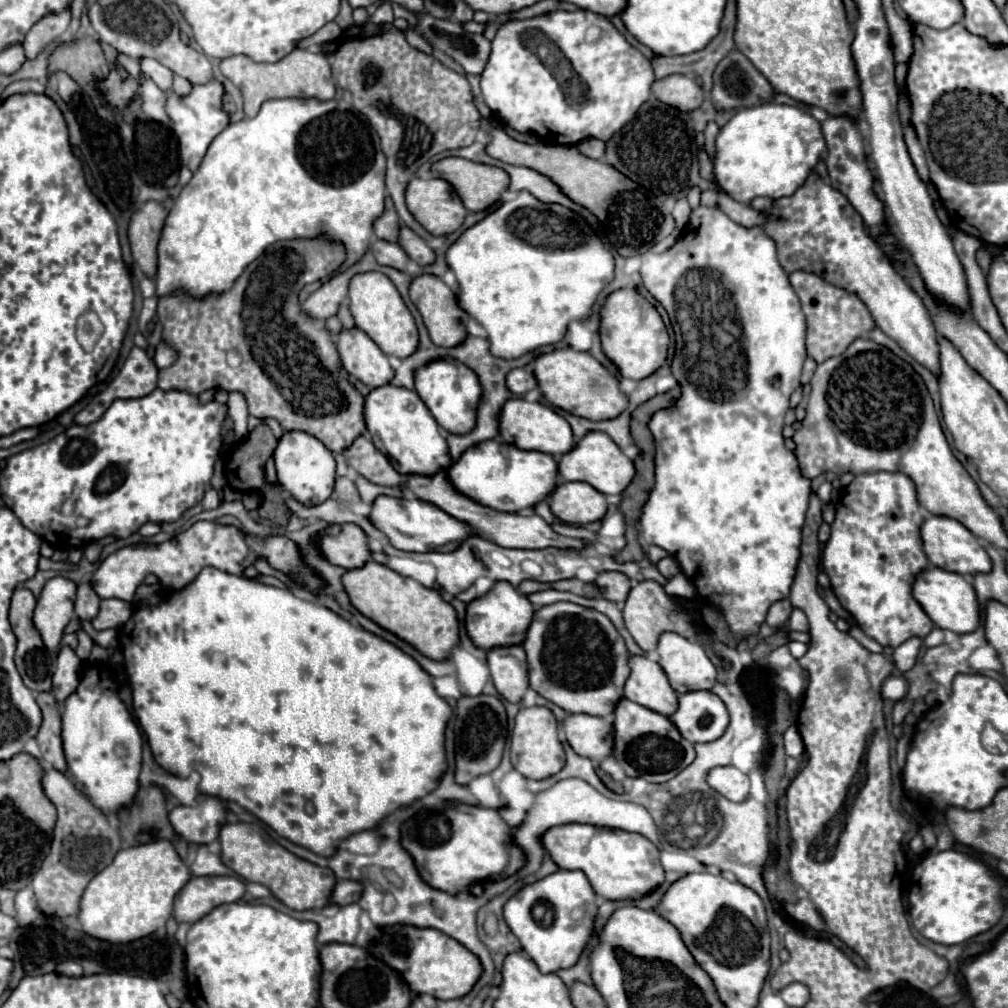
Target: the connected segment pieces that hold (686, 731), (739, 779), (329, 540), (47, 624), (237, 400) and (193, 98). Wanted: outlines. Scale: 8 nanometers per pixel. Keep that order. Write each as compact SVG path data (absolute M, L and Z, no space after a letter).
M700 690L682 694L678 700L678 710L670 716L670 720L686 740L696 744L718 740L718 736L726 732L730 714L714 692Z
M720 766L710 770L708 784L732 802L744 802L750 794L750 778L734 766Z
M332 524L320 538L322 554L346 570L362 568L370 560L368 538L356 524Z
M56 576L46 582L38 598L34 610L34 626L42 634L48 650L56 650L60 646L64 628L74 618L76 588L78 586L72 580Z
M232 392L228 398L228 414L234 420L234 426L238 428L238 440L244 440L248 436L248 406L240 392Z
M212 80L204 86L192 86L192 92L184 98L176 96L174 92L166 92L168 102L166 102L166 112L168 118L172 120L172 128L180 140L180 160L186 168L190 168L192 172L198 170L210 142L230 124L230 116L220 108L222 106L222 94L224 88L220 82Z

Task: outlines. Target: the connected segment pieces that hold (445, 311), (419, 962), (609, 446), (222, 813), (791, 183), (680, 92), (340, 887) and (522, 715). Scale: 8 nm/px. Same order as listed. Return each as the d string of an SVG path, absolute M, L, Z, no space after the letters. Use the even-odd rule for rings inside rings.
M422 274L418 278L414 278L412 286L410 286L410 298L416 304L416 308L422 314L422 320L430 332L430 338L436 346L444 346L444 348L452 348L462 344L462 340L466 340L468 332L466 332L466 322L470 320L470 316L458 306L458 296L456 292L452 292L438 276L430 276L430 274Z
M390 926L382 928L382 936L374 940L374 952L384 956L384 962L398 970L416 994L430 994L440 1000L462 998L482 976L482 964L466 946L434 928Z
M588 432L574 450L566 452L558 460L558 470L562 480L576 480L594 486L602 494L622 494L626 486L632 482L636 470L634 462L622 454L622 450L614 444L614 440L604 432Z
M200 794L196 806L176 806L170 812L170 822L186 842L210 844L226 824L226 808L218 798Z
M760 104L754 108L744 108L738 110L732 120L720 128L720 134L716 138L716 180L718 184L738 202L748 204L756 196L770 196L774 200L792 196L810 176L810 172L816 168L818 160L826 154L826 140L822 136L822 126L820 122L810 116L808 112L796 108L796 106L786 106L786 104Z
M680 74L656 80L652 86L652 94L664 104L682 108L680 112L692 112L700 108L700 104L704 102L704 92L698 86L698 82L692 80L690 76L680 76Z
M338 880L334 894L332 894L332 904L338 904L338 906L354 904L354 902L360 900L360 894L362 894L362 882ZM354 894L356 894L356 900L354 900Z
M534 706L534 708L522 708L518 712L512 732L512 742L510 742L510 760L520 774L532 780L544 780L562 770L566 762L566 754L558 738L558 720L554 718L550 708Z

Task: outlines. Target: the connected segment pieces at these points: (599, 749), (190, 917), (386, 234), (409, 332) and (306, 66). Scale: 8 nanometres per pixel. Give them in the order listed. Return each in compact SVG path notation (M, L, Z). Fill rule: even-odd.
M570 714L562 722L562 730L576 754L598 762L610 756L610 720L590 714Z
M200 876L178 892L174 916L178 922L196 922L220 904L238 902L246 892L246 882L236 876Z
M386 198L386 210L384 214L376 220L374 224L374 232L380 240L386 240L386 242L394 242L398 240L398 232L400 232L400 220L398 220L398 214L396 214L396 208L392 204L390 198ZM394 232L396 232L396 238L394 238Z
M366 272L358 274L350 282L350 310L354 314L356 326L364 330L384 354L396 358L408 358L418 348L418 328L414 316L404 304L400 292L394 288L392 280L382 272Z
M294 48L288 56L274 64L254 62L248 56L232 56L220 62L220 72L240 88L244 98L244 112L248 118L256 116L262 102L272 98L318 98L332 100L336 94L336 82L330 72L330 64L324 54L312 54L308 50Z

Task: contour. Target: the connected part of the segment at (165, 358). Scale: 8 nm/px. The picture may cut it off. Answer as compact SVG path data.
M160 342L160 344L156 346L156 354L154 354L156 366L158 366L158 368L166 368L166 366L174 364L174 360L176 360L176 350L170 348L166 342Z

